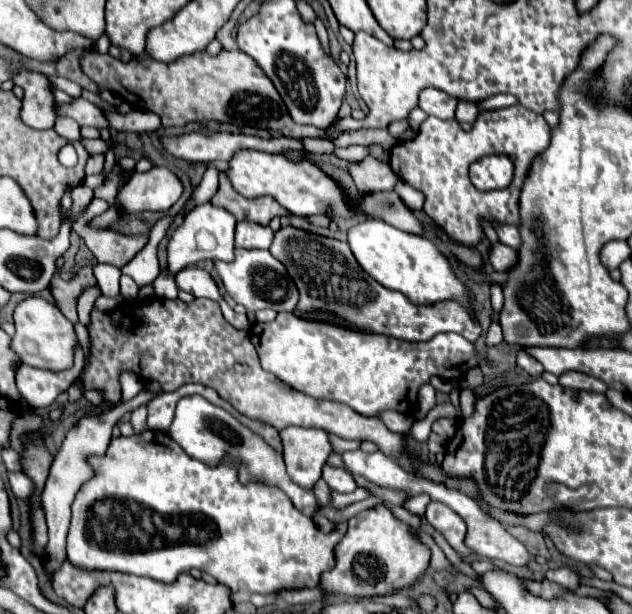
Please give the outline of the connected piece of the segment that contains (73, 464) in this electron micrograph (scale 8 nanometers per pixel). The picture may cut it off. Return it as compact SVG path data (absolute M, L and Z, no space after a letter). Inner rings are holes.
M140 392L133 399L120 403L120 406L112 406L100 414L88 416L88 418L80 418L76 426L70 428L70 432L66 434L56 458L54 458L54 468L50 468L50 480L46 480L46 488L42 492L42 508L46 508L46 524L48 524L48 548L46 552L50 552L48 556L48 570L54 570L54 564L58 564L58 560L62 560L62 556L66 554L66 532L70 526L70 504L76 496L76 492L80 490L80 486L90 480L90 476L94 476L94 468L90 468L90 464L86 462L88 456L104 456L110 438L112 438L112 428L118 422L118 418L129 411L133 411L141 405L150 402L150 398L154 398L156 392Z

